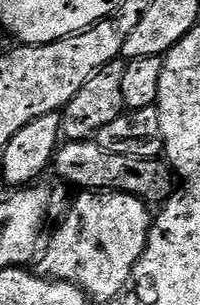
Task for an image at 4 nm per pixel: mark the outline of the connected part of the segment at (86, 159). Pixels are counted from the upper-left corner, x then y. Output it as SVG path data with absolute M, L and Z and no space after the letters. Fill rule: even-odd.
M95 141L66 142L58 146L51 167L54 172L57 170L57 175L63 182L70 183L73 187L81 187L77 189L84 189L89 193L122 191L139 197L150 205L164 204L175 190L175 175L168 162L160 158L140 159L119 153L107 153L107 149L103 149Z

